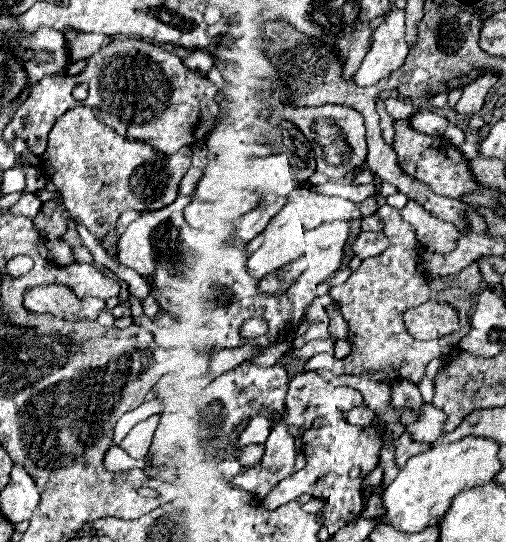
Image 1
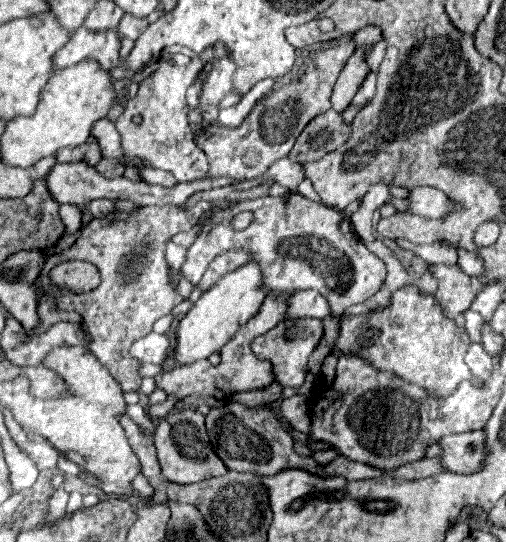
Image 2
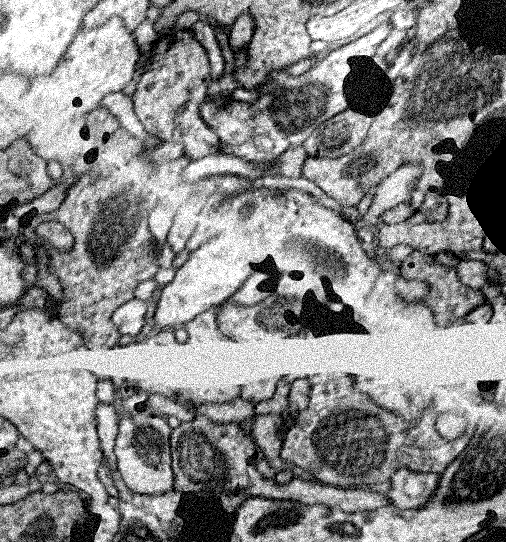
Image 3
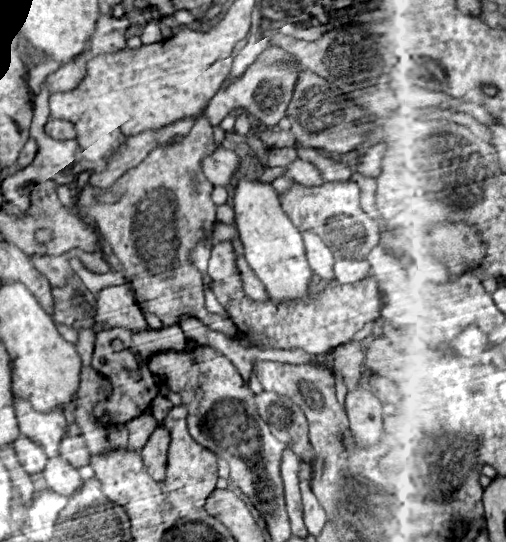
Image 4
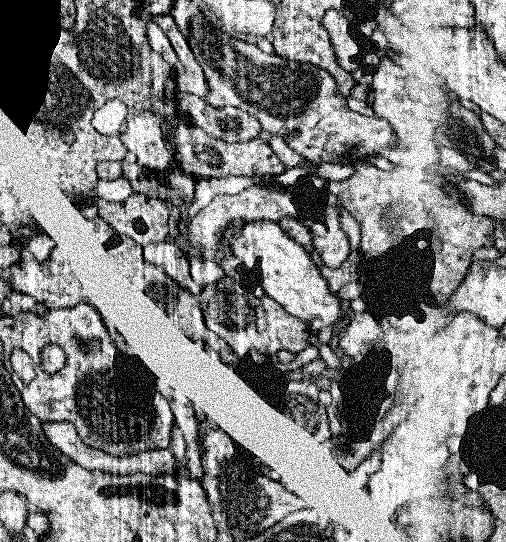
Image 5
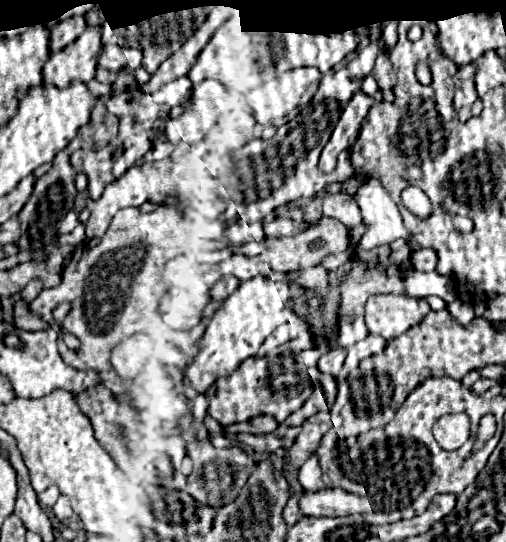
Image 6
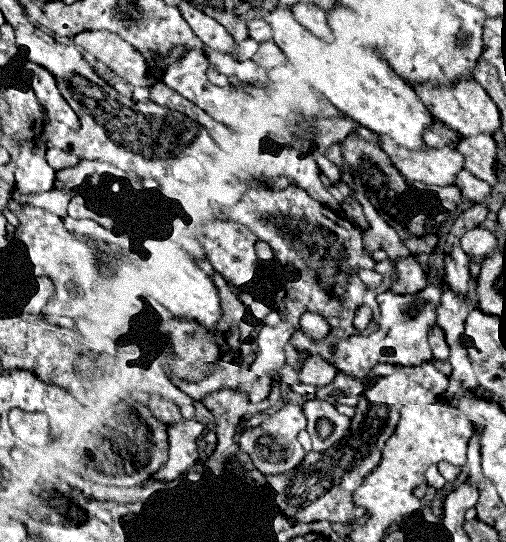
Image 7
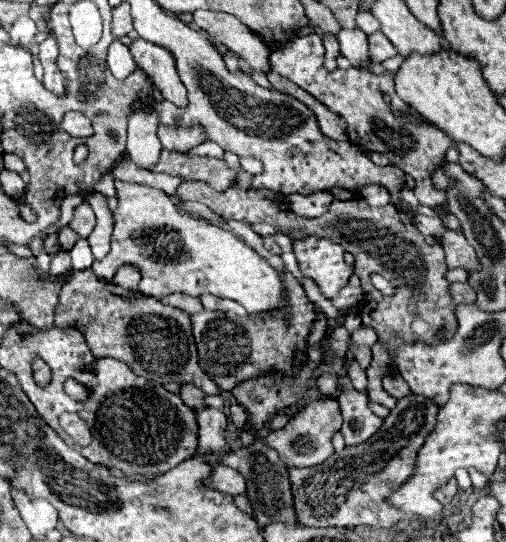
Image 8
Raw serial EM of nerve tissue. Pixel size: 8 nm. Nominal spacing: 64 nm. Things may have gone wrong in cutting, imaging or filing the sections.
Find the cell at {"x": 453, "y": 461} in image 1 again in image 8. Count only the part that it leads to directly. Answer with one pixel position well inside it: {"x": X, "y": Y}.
{"x": 447, "y": 90}

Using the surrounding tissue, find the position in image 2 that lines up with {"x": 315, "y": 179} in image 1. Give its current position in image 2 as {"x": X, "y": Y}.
{"x": 205, "y": 409}

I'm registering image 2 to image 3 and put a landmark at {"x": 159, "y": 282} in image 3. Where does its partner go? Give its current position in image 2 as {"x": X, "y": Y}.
{"x": 184, "y": 311}

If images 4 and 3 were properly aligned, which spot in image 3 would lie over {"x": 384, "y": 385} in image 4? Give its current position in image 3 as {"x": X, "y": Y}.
{"x": 407, "y": 215}

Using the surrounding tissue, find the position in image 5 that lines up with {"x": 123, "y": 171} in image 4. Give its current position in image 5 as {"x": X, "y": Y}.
{"x": 464, "y": 270}

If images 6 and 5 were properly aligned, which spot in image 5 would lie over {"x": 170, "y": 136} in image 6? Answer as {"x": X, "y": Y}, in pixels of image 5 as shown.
{"x": 355, "y": 92}

